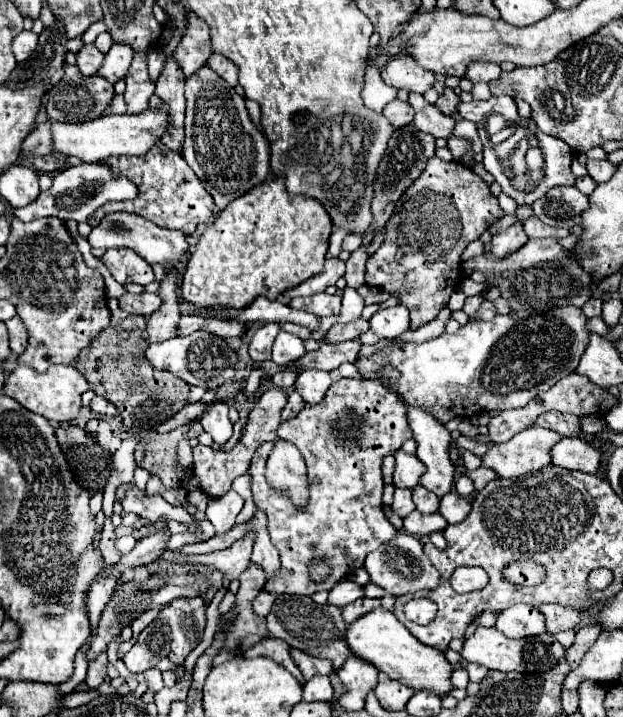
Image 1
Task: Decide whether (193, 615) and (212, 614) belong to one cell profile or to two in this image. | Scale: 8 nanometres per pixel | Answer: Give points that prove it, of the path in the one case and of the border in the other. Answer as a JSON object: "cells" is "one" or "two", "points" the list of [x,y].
{"cells":"two","points":[[181,668],[183,667],[187,656],[198,646],[198,644],[202,640],[203,633],[206,628],[207,606]]}

